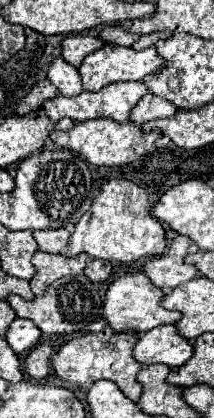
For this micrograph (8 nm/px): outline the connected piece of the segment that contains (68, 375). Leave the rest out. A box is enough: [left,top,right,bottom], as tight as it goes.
[52,326,142,402]

